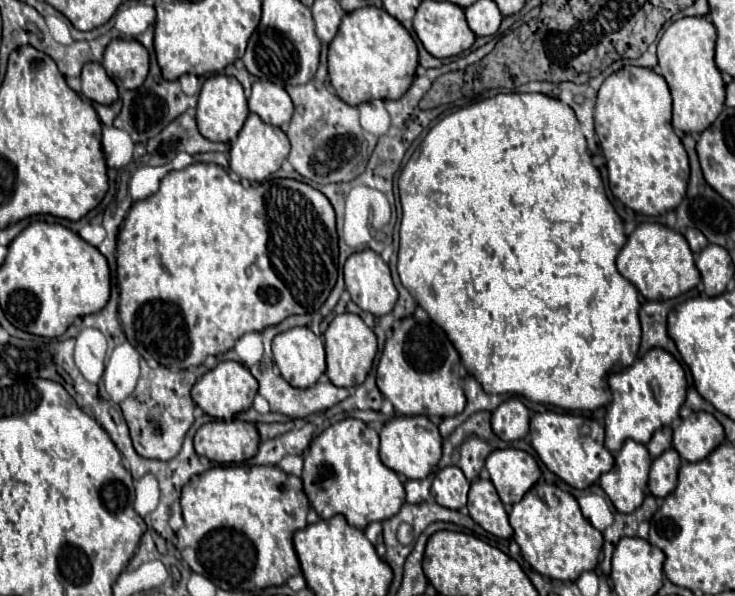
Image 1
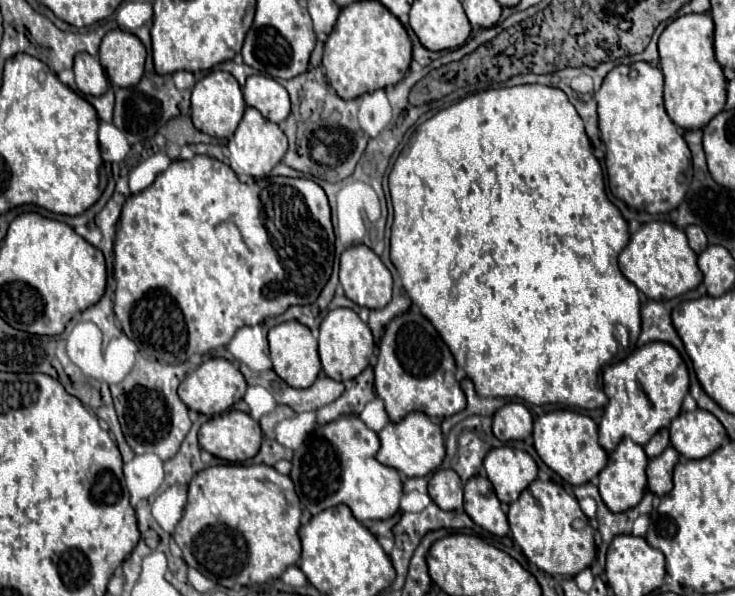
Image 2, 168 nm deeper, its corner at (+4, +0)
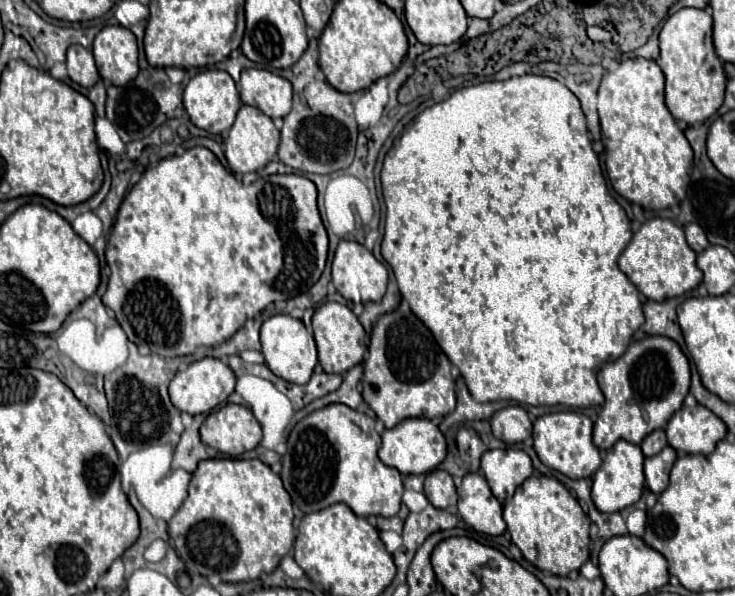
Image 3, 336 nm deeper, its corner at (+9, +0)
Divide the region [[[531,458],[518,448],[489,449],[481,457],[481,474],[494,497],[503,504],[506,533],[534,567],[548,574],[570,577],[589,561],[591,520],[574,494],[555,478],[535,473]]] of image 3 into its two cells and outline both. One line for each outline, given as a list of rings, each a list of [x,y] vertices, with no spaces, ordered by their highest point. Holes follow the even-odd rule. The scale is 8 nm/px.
[[[518,448],[489,449],[481,457],[481,474],[494,497],[507,503],[523,481],[535,473],[531,458]]]
[[[533,473],[519,485],[512,499],[503,504],[503,518],[507,525],[506,533],[511,542],[522,551],[526,561],[542,572],[568,578],[574,572],[579,572],[582,565],[589,561],[593,544],[589,537],[591,525],[589,515],[584,513],[574,494],[555,478]]]

